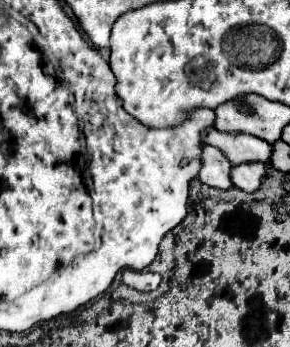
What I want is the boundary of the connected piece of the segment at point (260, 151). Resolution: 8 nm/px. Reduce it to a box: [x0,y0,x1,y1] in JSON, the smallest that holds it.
[201,128,273,166]

